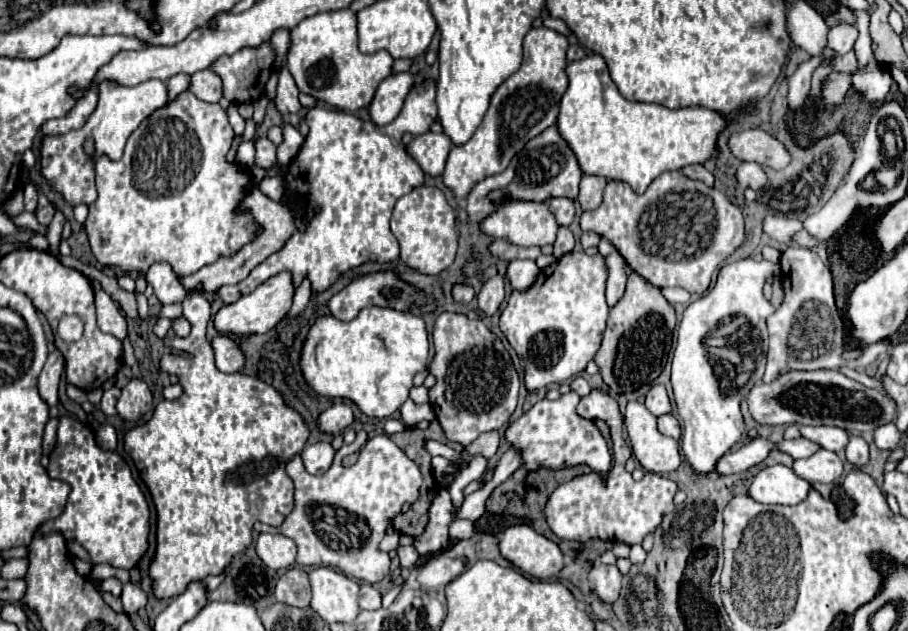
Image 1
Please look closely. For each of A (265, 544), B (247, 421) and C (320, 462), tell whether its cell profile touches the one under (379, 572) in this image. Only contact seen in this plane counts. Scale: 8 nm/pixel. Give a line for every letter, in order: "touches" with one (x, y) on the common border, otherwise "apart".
A: touches (286, 537)
B: touches (293, 497)
C: touches (313, 473)

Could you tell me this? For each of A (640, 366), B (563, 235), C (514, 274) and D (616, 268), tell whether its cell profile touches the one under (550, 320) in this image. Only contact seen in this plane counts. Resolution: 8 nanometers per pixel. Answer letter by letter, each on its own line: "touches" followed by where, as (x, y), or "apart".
A: touches (603, 333)
B: touches (564, 254)
C: touches (530, 286)
D: touches (605, 283)

